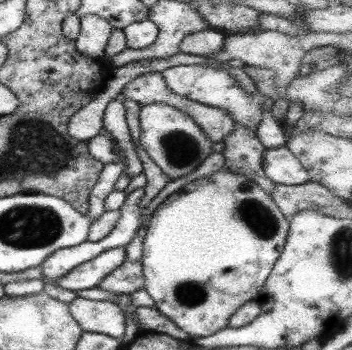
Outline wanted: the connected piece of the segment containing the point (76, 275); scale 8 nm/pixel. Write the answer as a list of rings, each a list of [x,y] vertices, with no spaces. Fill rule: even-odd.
[[[124,247],[109,249],[93,257],[92,260],[79,264],[58,280],[51,281],[43,276],[39,284],[55,283],[56,286],[72,292],[89,289],[99,284],[108,273],[113,272],[125,260]]]

